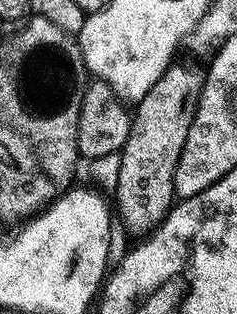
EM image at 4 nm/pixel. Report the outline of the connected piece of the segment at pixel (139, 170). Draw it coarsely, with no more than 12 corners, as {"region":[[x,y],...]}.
{"region":[[174,63],[136,102],[116,216],[160,226],[206,70]]}

